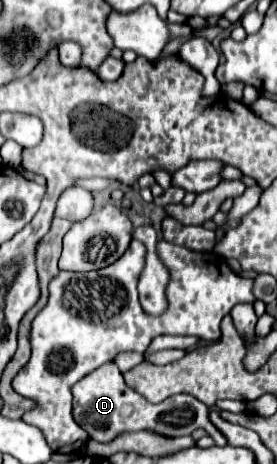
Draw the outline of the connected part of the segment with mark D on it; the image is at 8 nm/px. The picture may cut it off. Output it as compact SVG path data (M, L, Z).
M104 363L94 369L90 375L80 379L74 389L74 419L76 423L96 441L112 441L124 429L156 429L166 437L182 437L190 435L194 429L202 427L208 435L218 443L226 445L226 437L210 423L208 407L200 403L200 407L188 407L186 403L150 403L146 397L130 389L114 363Z

